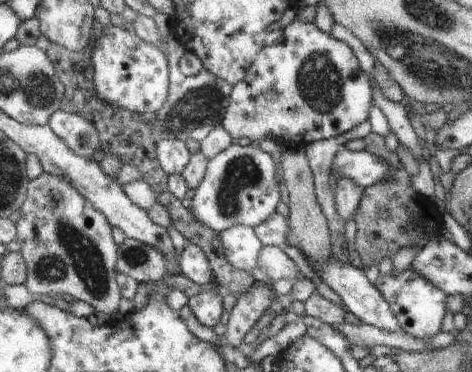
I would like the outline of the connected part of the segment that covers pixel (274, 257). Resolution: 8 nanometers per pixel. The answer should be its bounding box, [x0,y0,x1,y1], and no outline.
[258,246,301,283]

